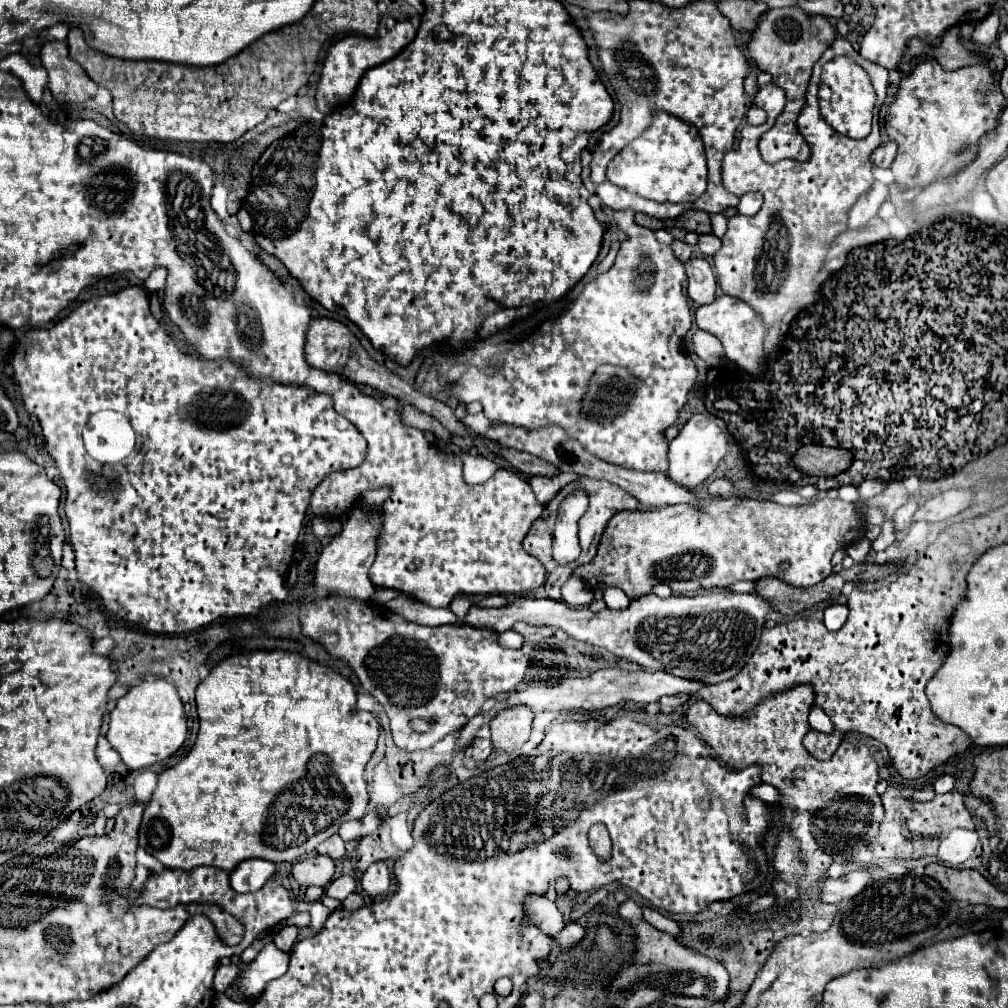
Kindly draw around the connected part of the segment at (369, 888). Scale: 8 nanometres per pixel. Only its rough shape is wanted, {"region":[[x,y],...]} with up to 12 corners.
{"region":[[383,861],[369,865],[361,877],[371,897],[387,893],[391,885]]}

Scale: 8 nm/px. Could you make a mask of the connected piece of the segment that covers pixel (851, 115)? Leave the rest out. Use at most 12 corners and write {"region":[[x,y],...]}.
{"region":[[851,59],[819,79],[823,119],[851,139],[871,133],[876,93]]}

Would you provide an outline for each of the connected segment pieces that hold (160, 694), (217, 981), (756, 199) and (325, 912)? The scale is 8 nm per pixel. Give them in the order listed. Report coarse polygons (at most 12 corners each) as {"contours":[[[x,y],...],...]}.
{"contours":[[[141,681],[107,739],[129,769],[173,755],[187,717],[171,683]],[[219,965],[215,991],[226,992],[237,975],[237,965]],[[745,193],[737,213],[755,215],[761,209],[761,193]],[[321,901],[311,907],[311,929],[319,931],[329,911]]]}

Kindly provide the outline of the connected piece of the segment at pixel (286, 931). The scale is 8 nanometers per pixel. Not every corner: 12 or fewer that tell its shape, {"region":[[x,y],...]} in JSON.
{"region":[[285,926],[274,944],[289,953],[298,936],[296,926]]}

